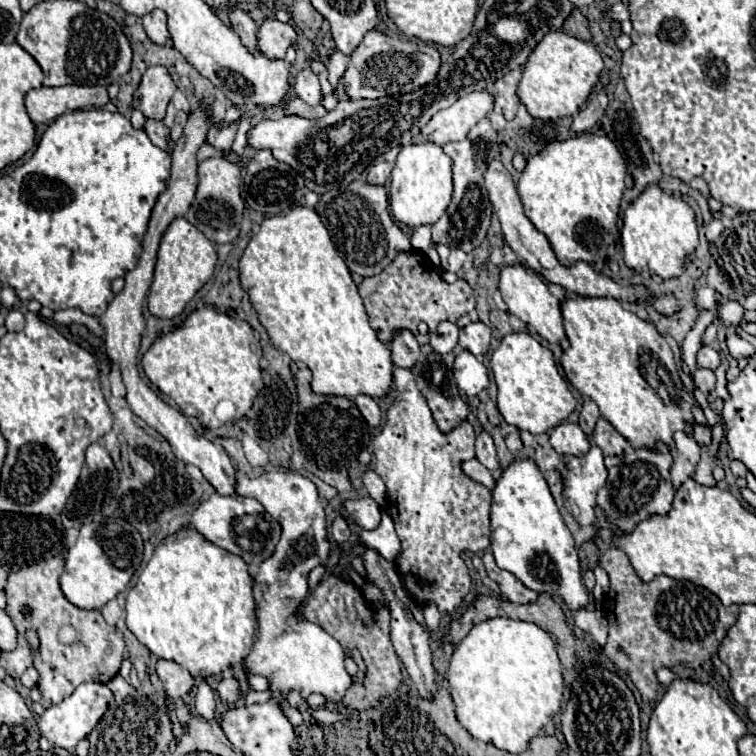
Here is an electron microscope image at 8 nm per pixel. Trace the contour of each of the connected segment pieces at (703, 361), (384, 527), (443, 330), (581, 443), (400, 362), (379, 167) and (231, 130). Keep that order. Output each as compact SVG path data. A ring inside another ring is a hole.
M701 347L701 351L697 353L697 365L699 367L715 371L719 367L719 363L721 363L719 353L715 349L711 349L711 347Z
M383 511L383 517L381 517L381 523L377 529L371 529L371 531L363 531L361 533L361 539L365 545L377 549L379 553L383 553L383 557L387 561L395 561L399 551L401 551L401 543L397 539L397 533L395 533L395 527L393 527L393 521L389 517L387 511Z
M439 323L439 327L429 335L431 341L429 345L433 347L435 353L449 353L449 351L455 351L457 349L457 335L459 335L459 327L455 323Z
M563 421L561 425L553 427L549 431L549 439L551 439L553 449L561 455L579 457L579 455L585 455L589 449L589 439L581 431L581 427L575 423L569 423L569 421Z
M397 333L395 341L391 341L391 355L395 367L411 369L421 359L421 347L413 333Z
M381 161L381 163L371 165L369 171L367 171L367 181L371 185L385 185L387 183L387 177L391 175L391 167L393 165L387 163L387 161Z
M237 121L233 125L227 125L223 129L217 129L217 135L215 135L215 147L217 149L231 149L233 141L235 141L235 135L237 135Z

